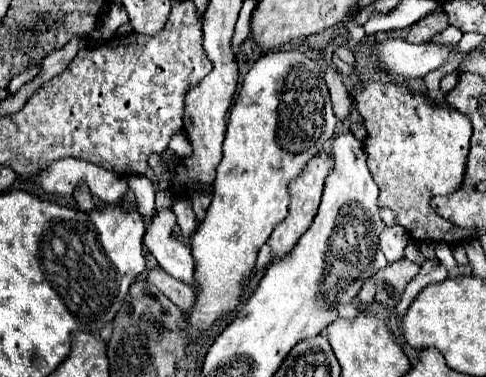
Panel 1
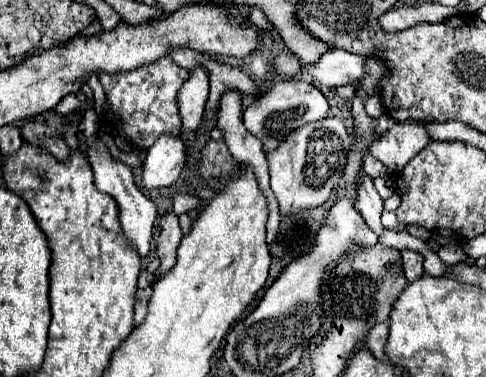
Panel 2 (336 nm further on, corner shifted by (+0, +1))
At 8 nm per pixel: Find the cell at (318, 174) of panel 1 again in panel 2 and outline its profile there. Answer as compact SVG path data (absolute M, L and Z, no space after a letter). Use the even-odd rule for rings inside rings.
M324 117L320 121L308 123L306 127L298 127L298 131L292 131L292 135L286 137L278 149L266 153L270 187L280 203L282 215L314 209L330 199L332 189L338 185L346 167L346 157L352 141L354 139L348 135L340 119Z

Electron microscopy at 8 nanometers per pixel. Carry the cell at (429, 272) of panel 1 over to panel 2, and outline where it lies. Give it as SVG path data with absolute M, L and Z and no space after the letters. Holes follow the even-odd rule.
M378 323L378 327L374 327L368 337L366 337L366 347L370 349L370 353L384 361L384 347L386 347L386 341L388 341L388 325L386 323Z

